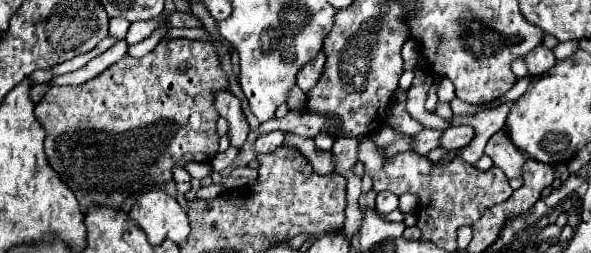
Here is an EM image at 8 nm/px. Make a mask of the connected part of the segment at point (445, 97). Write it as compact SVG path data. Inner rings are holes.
M442 78L440 88L438 88L438 100L440 102L450 102L454 96L456 96L454 94L454 84L448 78Z

